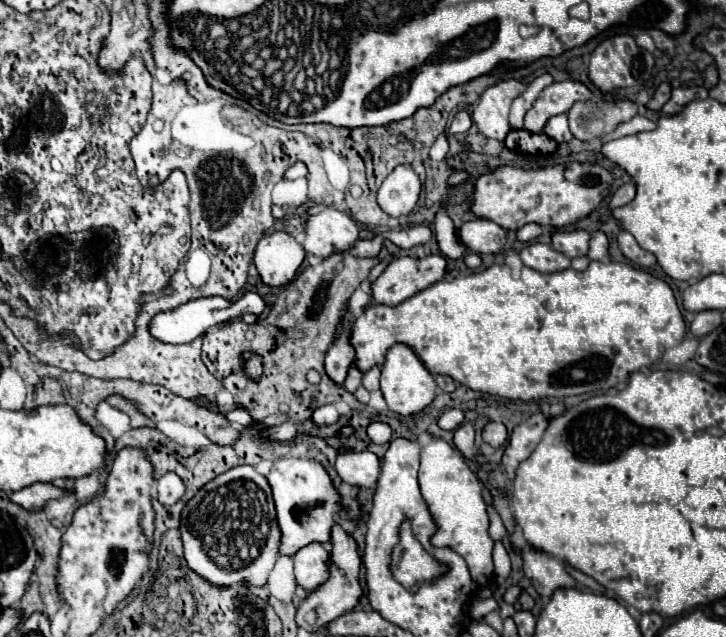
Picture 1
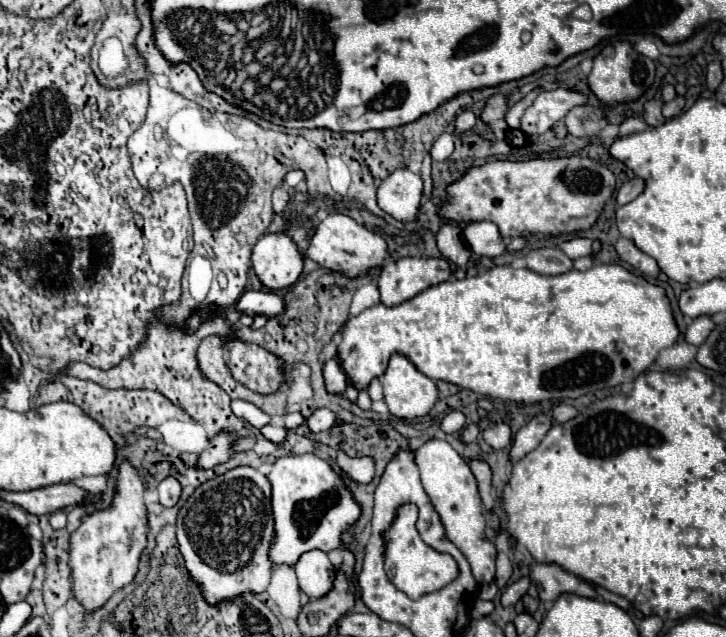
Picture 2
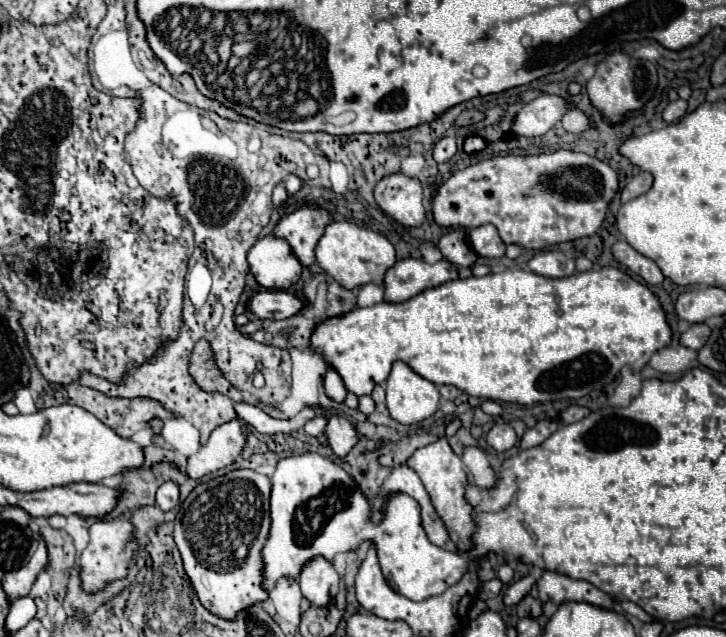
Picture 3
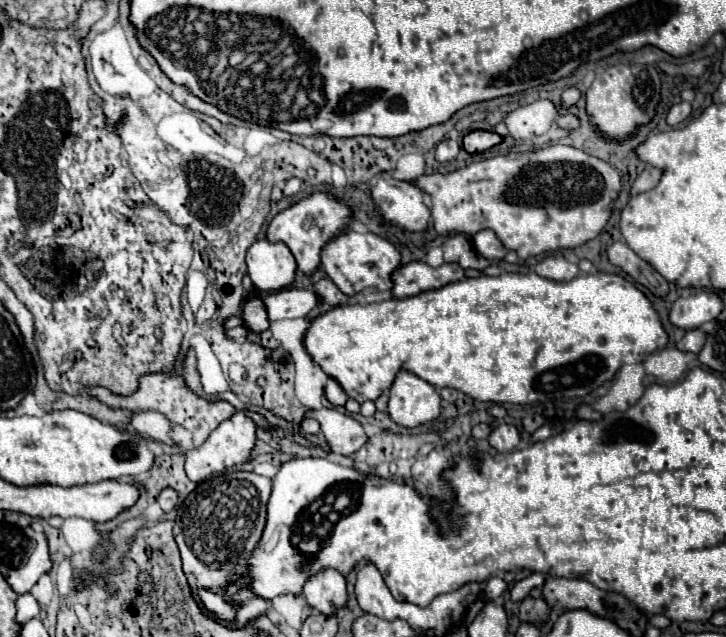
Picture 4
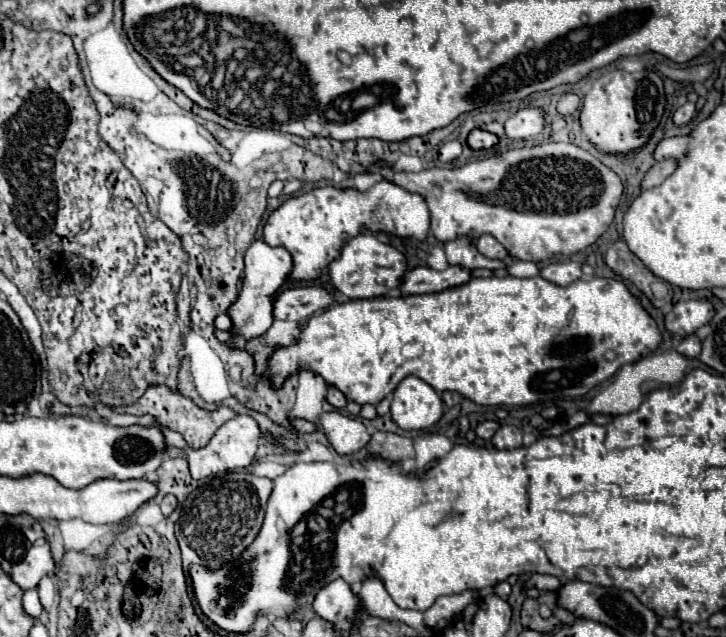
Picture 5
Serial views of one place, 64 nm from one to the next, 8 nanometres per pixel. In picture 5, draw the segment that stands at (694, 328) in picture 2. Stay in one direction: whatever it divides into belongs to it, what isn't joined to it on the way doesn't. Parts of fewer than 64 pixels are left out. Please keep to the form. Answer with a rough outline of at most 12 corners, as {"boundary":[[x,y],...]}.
{"boundary":[[686,336],[678,348],[682,356],[696,358],[700,354],[700,340]]}

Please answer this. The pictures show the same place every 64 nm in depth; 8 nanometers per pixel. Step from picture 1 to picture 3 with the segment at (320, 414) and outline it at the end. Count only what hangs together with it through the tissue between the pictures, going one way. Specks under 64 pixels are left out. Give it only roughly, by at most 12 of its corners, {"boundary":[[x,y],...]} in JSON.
{"boundary":[[316,416],[304,424],[310,436],[324,434],[326,420]]}

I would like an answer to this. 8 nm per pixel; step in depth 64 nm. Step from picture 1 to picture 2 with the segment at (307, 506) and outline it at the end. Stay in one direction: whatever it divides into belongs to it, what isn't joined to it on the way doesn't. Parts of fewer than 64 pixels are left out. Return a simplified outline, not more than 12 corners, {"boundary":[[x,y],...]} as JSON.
{"boundary":[[276,460],[274,566],[344,546],[360,504],[326,460]]}

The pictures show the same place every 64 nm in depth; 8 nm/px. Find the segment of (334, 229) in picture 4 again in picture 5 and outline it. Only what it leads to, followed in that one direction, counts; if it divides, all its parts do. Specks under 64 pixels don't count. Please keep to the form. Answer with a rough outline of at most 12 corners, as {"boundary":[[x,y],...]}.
{"boundary":[[314,188],[270,212],[262,240],[316,280],[362,230],[426,240],[422,196]]}

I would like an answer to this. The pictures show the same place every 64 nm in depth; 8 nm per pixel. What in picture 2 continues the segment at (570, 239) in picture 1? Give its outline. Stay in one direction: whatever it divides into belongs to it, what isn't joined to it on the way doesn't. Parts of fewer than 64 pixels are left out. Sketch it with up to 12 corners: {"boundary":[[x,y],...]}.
{"boundary":[[574,238],[560,246],[572,260],[592,254],[592,242]]}

